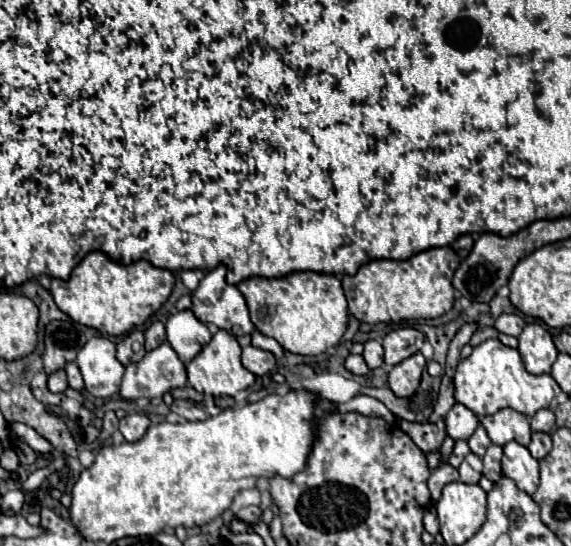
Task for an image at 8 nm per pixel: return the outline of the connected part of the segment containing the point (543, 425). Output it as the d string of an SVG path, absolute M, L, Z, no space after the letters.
M539 410L529 422L535 432L551 432L551 428L555 428L555 416L551 410Z

